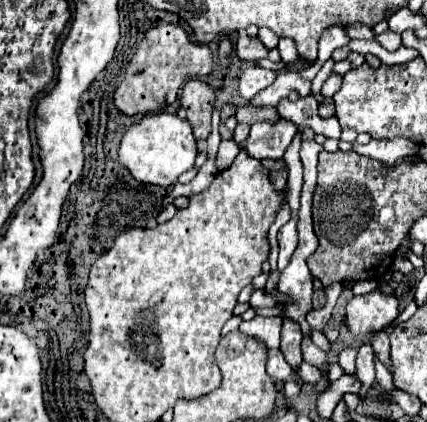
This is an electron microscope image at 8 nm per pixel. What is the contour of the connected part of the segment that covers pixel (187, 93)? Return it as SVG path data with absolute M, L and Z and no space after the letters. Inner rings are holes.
M190 78L182 88L180 104L186 108L186 118L194 128L198 140L206 140L210 134L210 116L214 110L214 90L210 84L198 78Z

